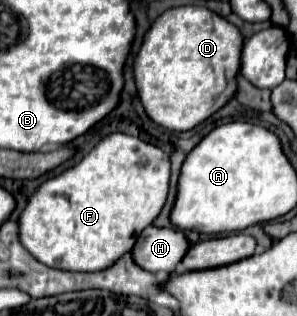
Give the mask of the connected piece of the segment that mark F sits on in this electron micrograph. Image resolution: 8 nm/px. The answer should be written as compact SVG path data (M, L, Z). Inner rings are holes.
M123 132L107 134L93 146L89 154L85 154L81 162L53 178L47 178L41 186L35 188L33 194L29 194L25 208L17 218L19 240L27 252L51 268L73 272L103 270L111 266L121 254L127 254L139 232L153 222L153 218L163 208L167 188L169 158L163 150Z

